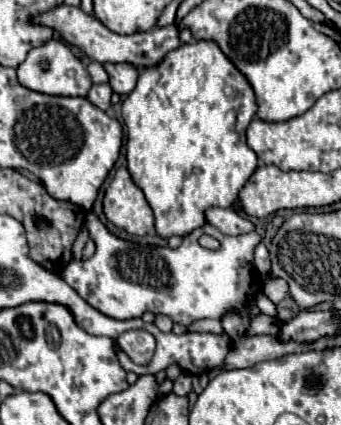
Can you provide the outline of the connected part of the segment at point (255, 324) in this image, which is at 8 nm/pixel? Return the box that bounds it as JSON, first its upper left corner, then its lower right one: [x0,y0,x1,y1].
[247,315,279,335]

